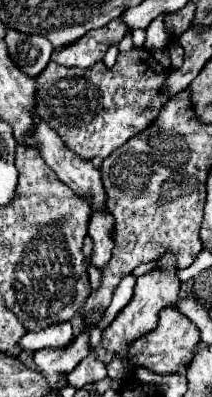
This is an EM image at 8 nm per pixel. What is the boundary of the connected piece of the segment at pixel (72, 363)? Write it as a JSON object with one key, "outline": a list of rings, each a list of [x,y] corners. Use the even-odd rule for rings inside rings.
{"outline":[[[84,329],[66,351],[52,351],[52,349],[40,349],[32,355],[32,363],[38,367],[42,375],[60,375],[70,373],[88,353],[90,341],[88,341],[88,329]]]}

